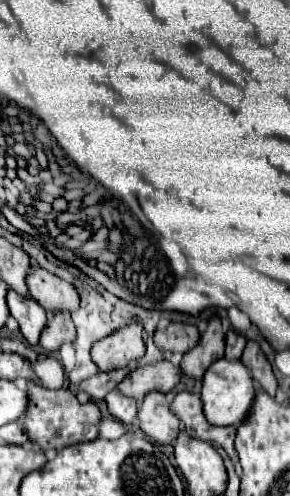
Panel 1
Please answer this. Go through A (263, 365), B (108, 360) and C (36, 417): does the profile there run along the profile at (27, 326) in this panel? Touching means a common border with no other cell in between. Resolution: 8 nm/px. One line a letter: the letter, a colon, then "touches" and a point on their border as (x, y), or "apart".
A: apart
B: apart
C: apart

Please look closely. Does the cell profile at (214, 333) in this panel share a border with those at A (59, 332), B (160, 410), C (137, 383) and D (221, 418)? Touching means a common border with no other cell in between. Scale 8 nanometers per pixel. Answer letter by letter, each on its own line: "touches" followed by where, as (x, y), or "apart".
A: apart
B: apart
C: touches (180, 368)
D: touches (209, 366)

